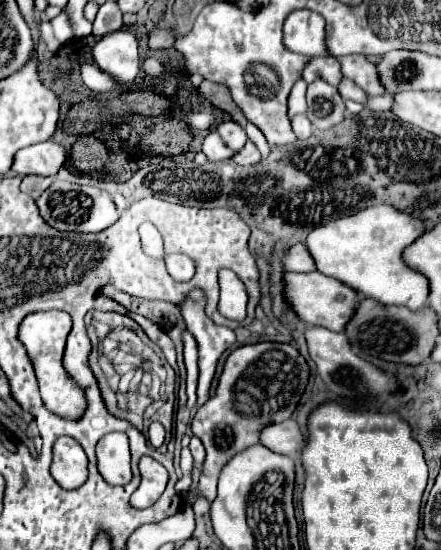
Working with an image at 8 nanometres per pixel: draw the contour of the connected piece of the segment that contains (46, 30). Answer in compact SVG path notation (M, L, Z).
M42 21L42 23L40 23L40 39L46 43L48 51L50 51L50 47L56 51L58 47L62 46L61 43L58 43L58 41L54 39L54 35L52 35L52 29L50 29L50 23L48 23L48 21Z

